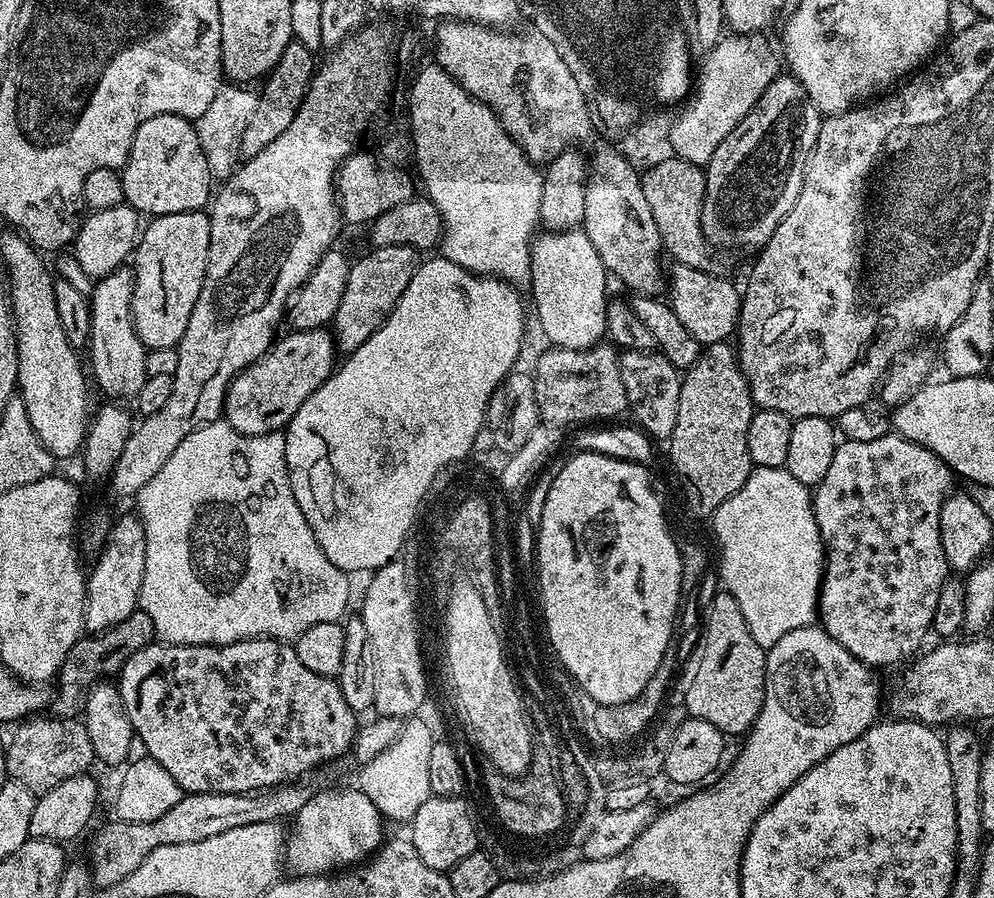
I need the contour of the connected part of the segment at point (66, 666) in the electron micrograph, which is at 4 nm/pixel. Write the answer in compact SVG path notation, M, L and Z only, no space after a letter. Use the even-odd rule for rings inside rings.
M137 610L130 614L130 618L118 622L118 626L76 640L74 646L70 646L70 654L66 654L59 672L54 677L54 695L50 701L51 715L65 720L83 717L87 696L92 688L105 678L115 677L120 667L131 656L138 654L138 650L142 650L147 644L153 643L155 636L156 624L150 622L150 614Z

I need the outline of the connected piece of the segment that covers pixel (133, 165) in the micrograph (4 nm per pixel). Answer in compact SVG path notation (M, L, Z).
M158 114L154 118L146 118L146 122L142 122L142 126L138 126L134 134L128 161L124 163L120 177L125 201L148 218L198 212L207 209L210 204L210 192L208 196L210 173L206 166L206 154L202 154L202 142L198 142L195 123L181 116Z

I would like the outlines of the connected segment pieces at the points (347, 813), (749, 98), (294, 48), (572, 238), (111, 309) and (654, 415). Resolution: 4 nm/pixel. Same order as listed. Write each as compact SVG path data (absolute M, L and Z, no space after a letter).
M358 786L319 789L291 821L283 863L297 876L322 876L359 865L385 839L385 821L374 802Z
M735 33L711 47L688 110L677 113L670 129L674 155L704 166L719 143L752 112L766 86L779 75L778 62L763 33Z
M293 42L286 46L282 58L263 81L265 84L264 88L259 89L258 106L254 109L254 114L250 114L250 122L246 122L246 130L242 130L239 155L244 160L254 158L254 154L266 150L266 146L270 146L270 142L274 142L274 138L278 138L278 134L282 134L282 130L286 130L290 122L294 122L294 114L298 114L302 106L308 84L317 67L317 61L312 61L312 52L306 45Z
M580 228L569 232L545 231L533 239L530 293L536 303L536 320L549 345L582 350L605 339L608 280L610 276L602 258L598 258L598 250L594 250L594 244Z
M128 266L115 268L108 276L95 281L96 289L90 292L92 317L86 355L92 363L90 376L112 402L128 402L142 390L142 382L149 376L146 370L146 349L134 330L132 321L133 269Z
M624 350L620 352L622 386L626 390L628 408L636 415L635 423L653 441L667 442L674 434L674 422L678 422L678 394L681 373L658 350Z

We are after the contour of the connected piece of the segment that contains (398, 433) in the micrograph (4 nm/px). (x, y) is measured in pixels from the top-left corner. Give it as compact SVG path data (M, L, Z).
M436 254L433 260L417 263L414 278L410 278L410 286L402 290L402 298L394 306L394 310L386 318L386 322L377 332L370 334L358 350L347 353L348 360L339 365L325 384L318 386L298 406L298 414L289 422L284 432L286 442L286 466L290 474L290 490L294 490L294 498L306 514L306 522L310 522L310 530L314 530L314 538L318 538L318 546L322 546L322 554L334 562L334 566L343 572L355 574L366 572L372 574L395 561L400 556L400 547L416 520L416 511L424 500L424 495L437 483L435 468L447 469L451 460L469 459L474 438L478 438L478 430L485 427L488 415L488 403L494 390L517 367L516 359L520 356L520 347L524 344L524 300L519 291L504 280L494 276L477 276L475 272L466 270L454 262L450 262L442 254Z

